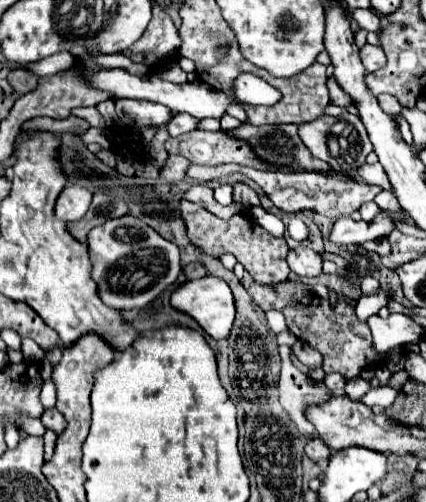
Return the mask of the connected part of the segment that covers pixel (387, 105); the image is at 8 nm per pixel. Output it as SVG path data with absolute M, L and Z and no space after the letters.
M379 95L379 105L383 107L383 111L387 111L389 115L395 115L395 113L401 113L401 103L397 97L391 97L391 95Z

